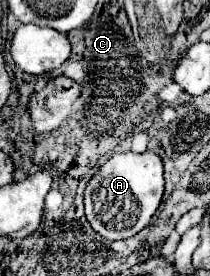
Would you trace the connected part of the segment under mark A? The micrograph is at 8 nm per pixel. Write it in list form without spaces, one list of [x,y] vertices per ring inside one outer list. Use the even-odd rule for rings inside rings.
[[[147,150],[143,154],[113,154],[89,180],[85,188],[85,216],[91,228],[109,240],[139,234],[153,218],[163,196],[163,162]]]

